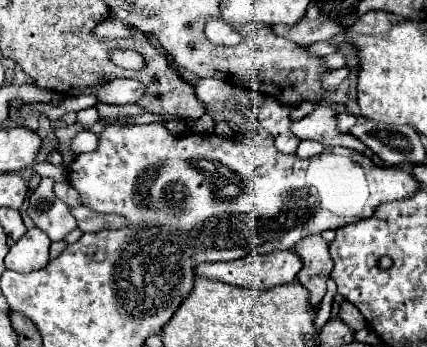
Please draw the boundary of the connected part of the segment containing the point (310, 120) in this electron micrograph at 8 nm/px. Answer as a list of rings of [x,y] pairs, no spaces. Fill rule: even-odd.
[[[316,104],[314,112],[304,116],[300,122],[292,122],[292,132],[300,140],[316,140],[324,146],[344,146],[358,152],[368,152],[368,148],[356,140],[352,134],[342,134],[336,128],[336,112],[326,104]]]

